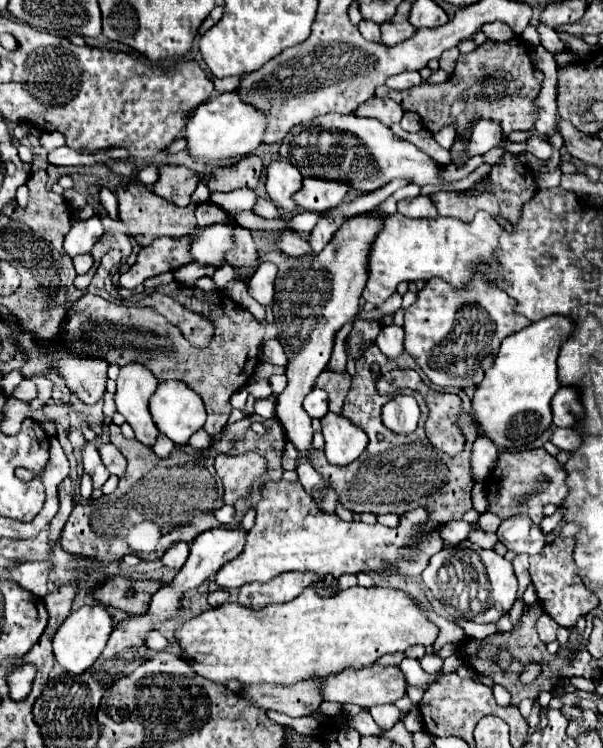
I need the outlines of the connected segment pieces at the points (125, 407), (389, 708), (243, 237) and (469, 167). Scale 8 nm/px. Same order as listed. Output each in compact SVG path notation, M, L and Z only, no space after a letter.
M126 364L120 368L120 376L116 384L118 390L114 398L116 398L118 412L132 426L136 440L152 448L160 432L152 422L148 402L158 386L158 380L154 380L152 372L142 364Z
M384 704L384 706L374 706L370 708L370 714L374 718L374 722L382 728L382 730L390 730L398 718L400 718L400 710L394 704Z
M242 228L236 230L236 248L226 254L226 260L232 266L252 266L260 260L258 248L248 230L242 230Z
M476 155L471 158L466 164L462 166L456 166L455 164L450 164L446 166L444 172L442 173L441 178L446 180L446 182L456 182L460 179L468 176L472 173L477 167L482 165L483 155Z

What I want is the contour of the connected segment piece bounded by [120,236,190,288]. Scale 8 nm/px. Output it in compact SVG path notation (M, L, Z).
M158 238L150 246L142 248L136 256L136 262L120 276L124 288L136 288L143 284L144 278L152 274L162 274L176 270L190 262L188 238Z

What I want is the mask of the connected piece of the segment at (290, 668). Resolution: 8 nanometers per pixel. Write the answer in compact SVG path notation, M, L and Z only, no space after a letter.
M352 586L330 598L322 598L314 592L314 588L306 588L292 602L270 604L260 610L252 610L230 602L222 604L188 620L176 632L176 638L182 646L182 656L194 658L196 674L204 676L206 680L212 680L216 684L238 680L242 684L270 682L288 686L306 678L340 672L344 668L362 668L376 662L384 654L406 652L410 646L428 648L438 638L438 626L426 618L424 606L402 590L378 586Z

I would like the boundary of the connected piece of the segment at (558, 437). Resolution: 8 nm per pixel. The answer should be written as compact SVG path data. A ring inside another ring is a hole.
M556 428L550 436L550 442L556 444L560 450L578 450L582 446L582 434L574 428Z

